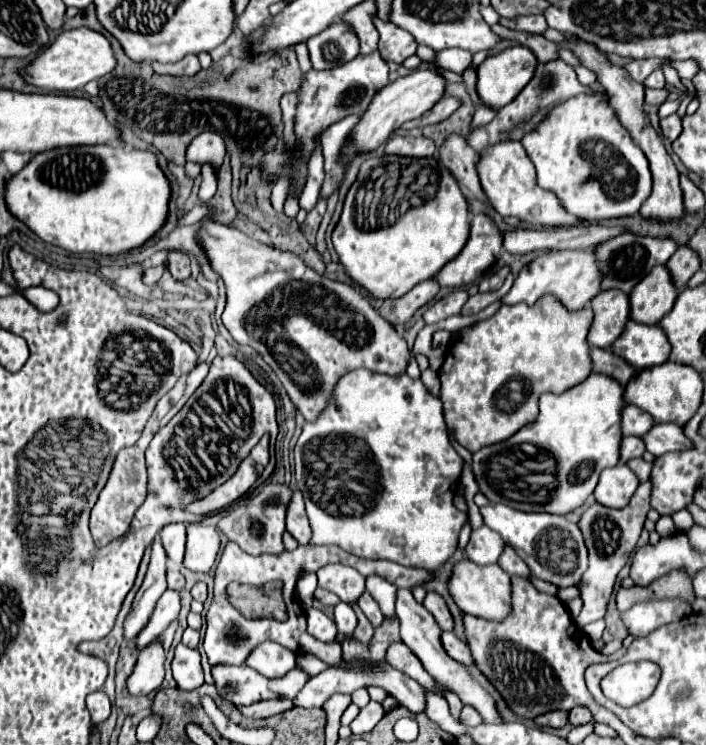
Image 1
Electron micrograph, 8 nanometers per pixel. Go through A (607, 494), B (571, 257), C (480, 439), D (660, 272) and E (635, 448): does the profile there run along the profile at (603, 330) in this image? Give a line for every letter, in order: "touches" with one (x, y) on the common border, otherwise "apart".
A: apart
B: touches (594, 297)
C: touches (590, 326)
D: touches (629, 306)
E: apart

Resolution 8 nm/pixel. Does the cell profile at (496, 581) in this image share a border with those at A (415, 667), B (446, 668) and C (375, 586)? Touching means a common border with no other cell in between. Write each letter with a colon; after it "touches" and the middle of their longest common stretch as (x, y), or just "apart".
A: apart
B: apart
C: apart

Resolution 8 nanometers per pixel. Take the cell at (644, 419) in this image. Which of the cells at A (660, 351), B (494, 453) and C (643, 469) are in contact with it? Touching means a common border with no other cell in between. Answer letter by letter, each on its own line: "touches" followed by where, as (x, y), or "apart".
A: apart
B: touches (621, 421)
C: apart

